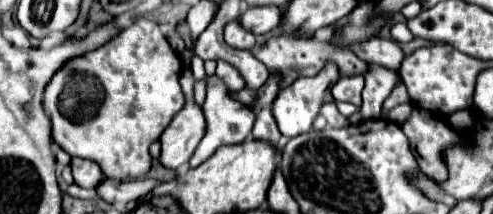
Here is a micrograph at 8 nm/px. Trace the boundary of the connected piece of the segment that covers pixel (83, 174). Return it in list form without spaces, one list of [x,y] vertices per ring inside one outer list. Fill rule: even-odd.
[[[72,158],[70,166],[72,166],[74,182],[82,188],[96,188],[100,184],[100,180],[104,178],[100,174],[100,168],[96,166],[96,162],[90,162],[84,158]]]

